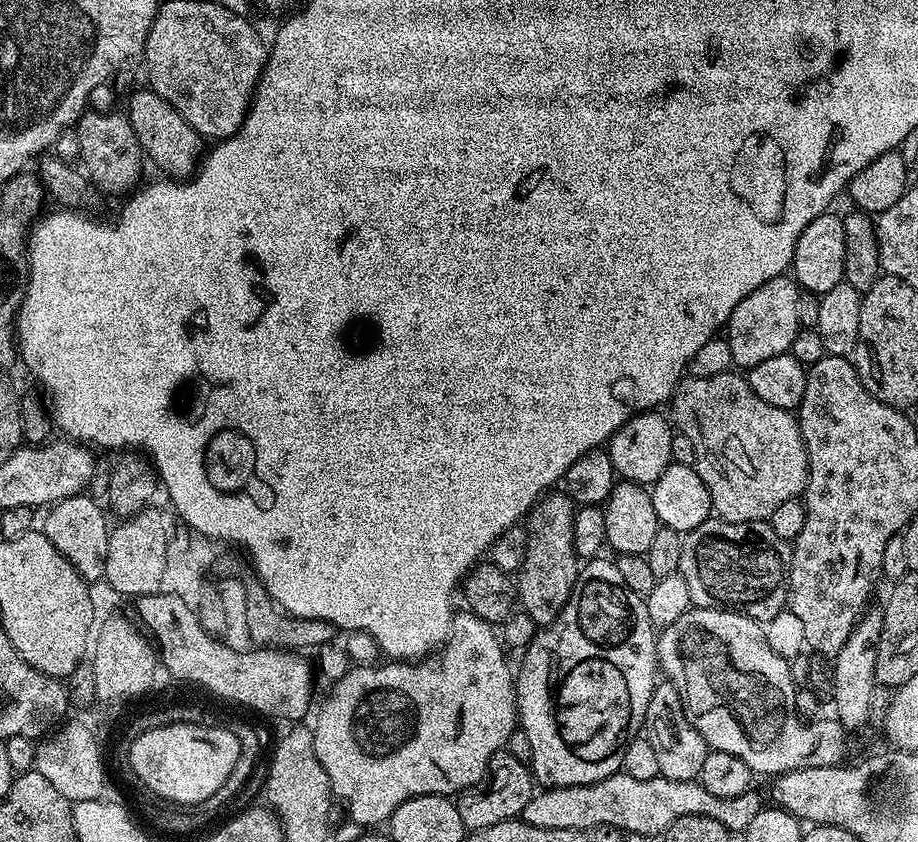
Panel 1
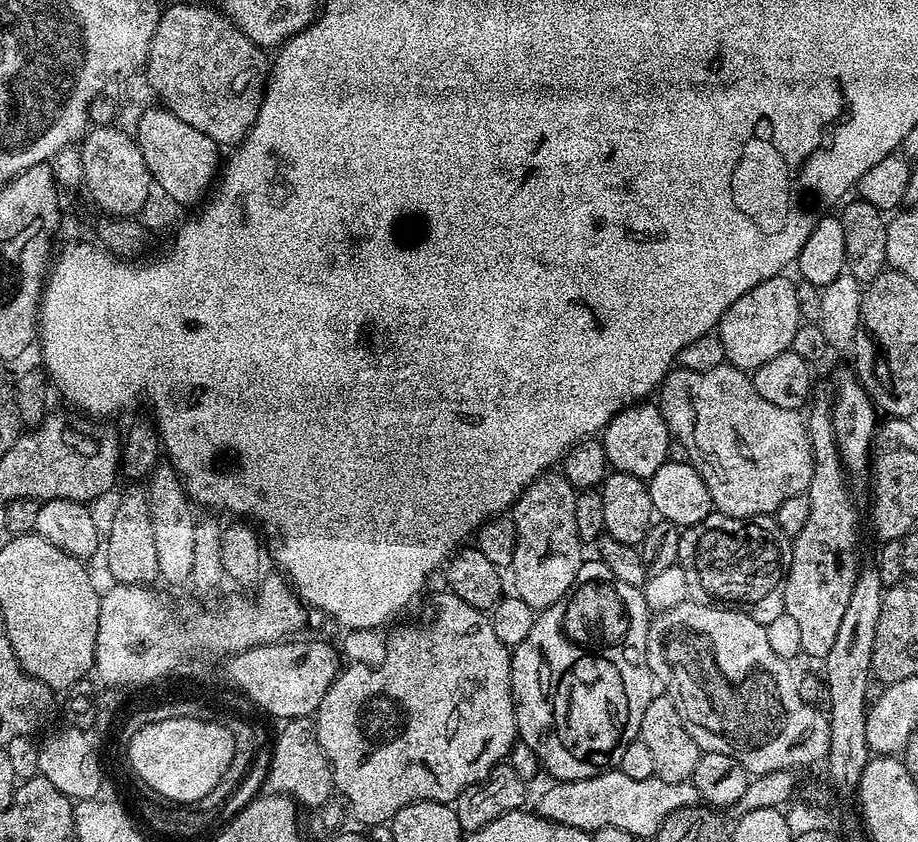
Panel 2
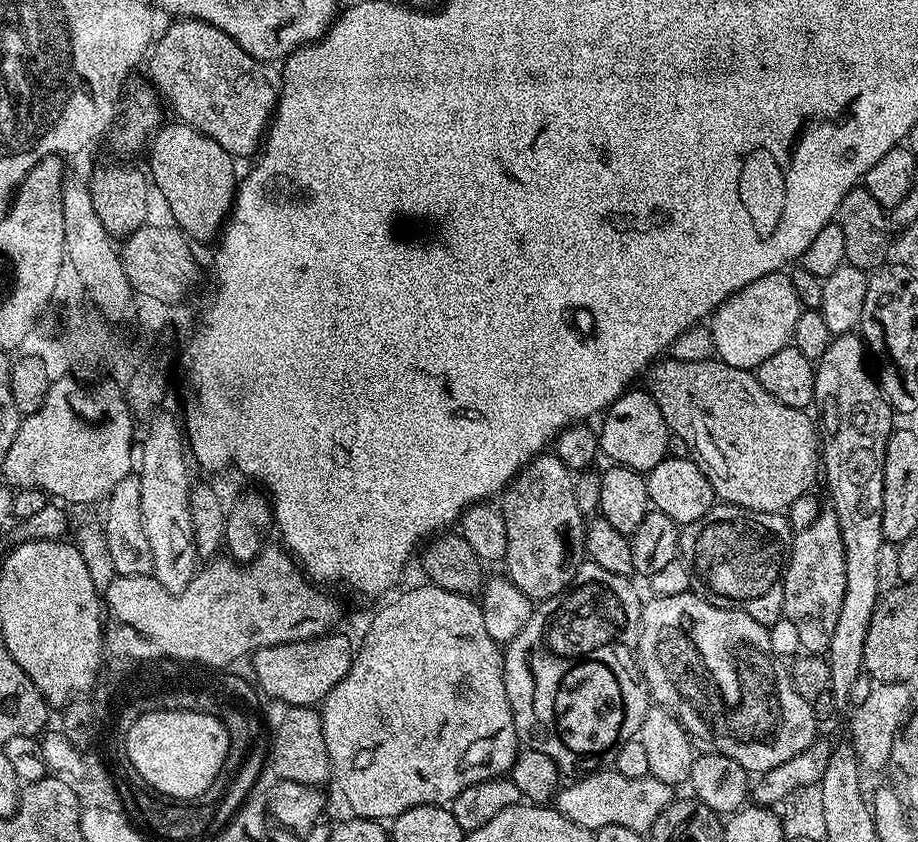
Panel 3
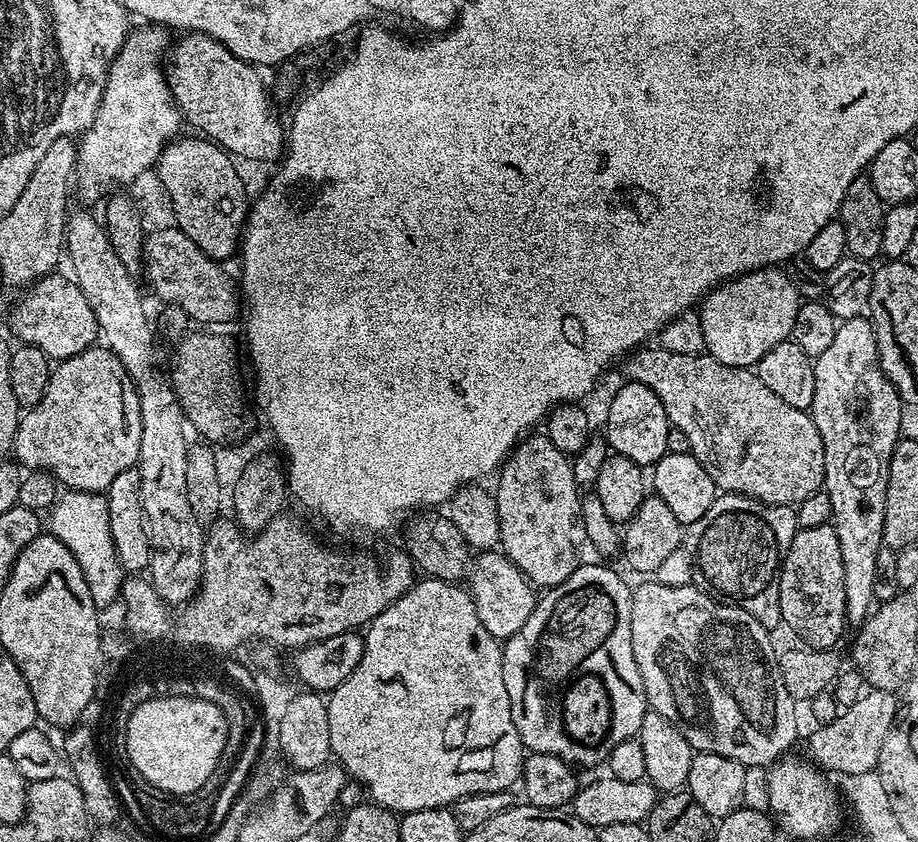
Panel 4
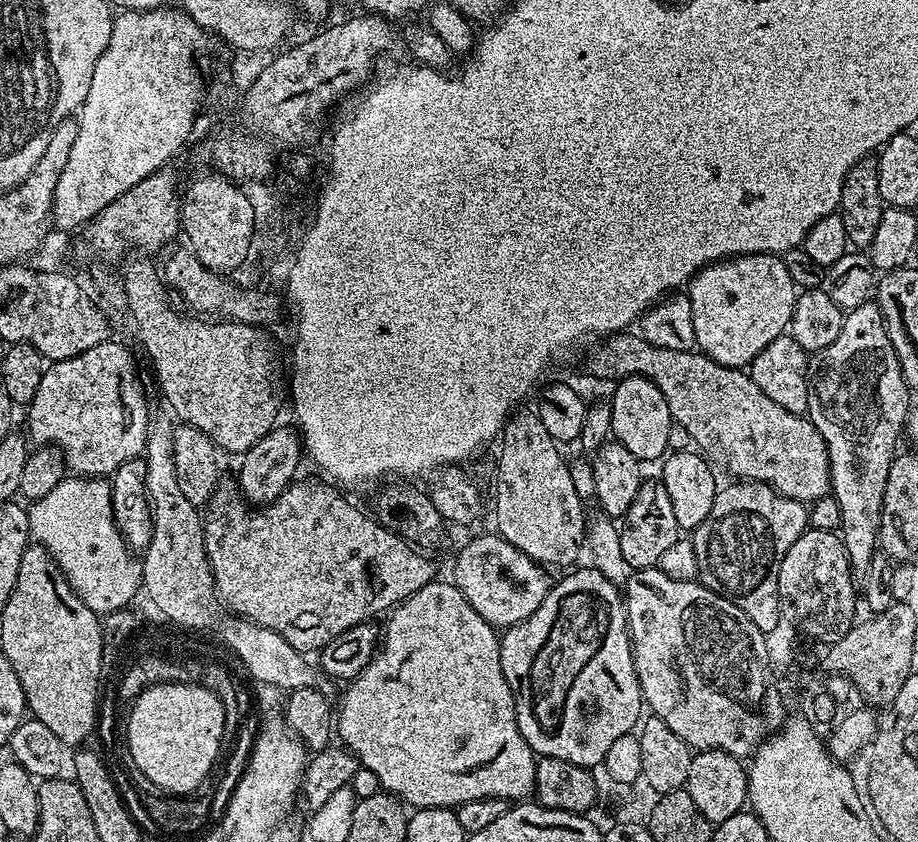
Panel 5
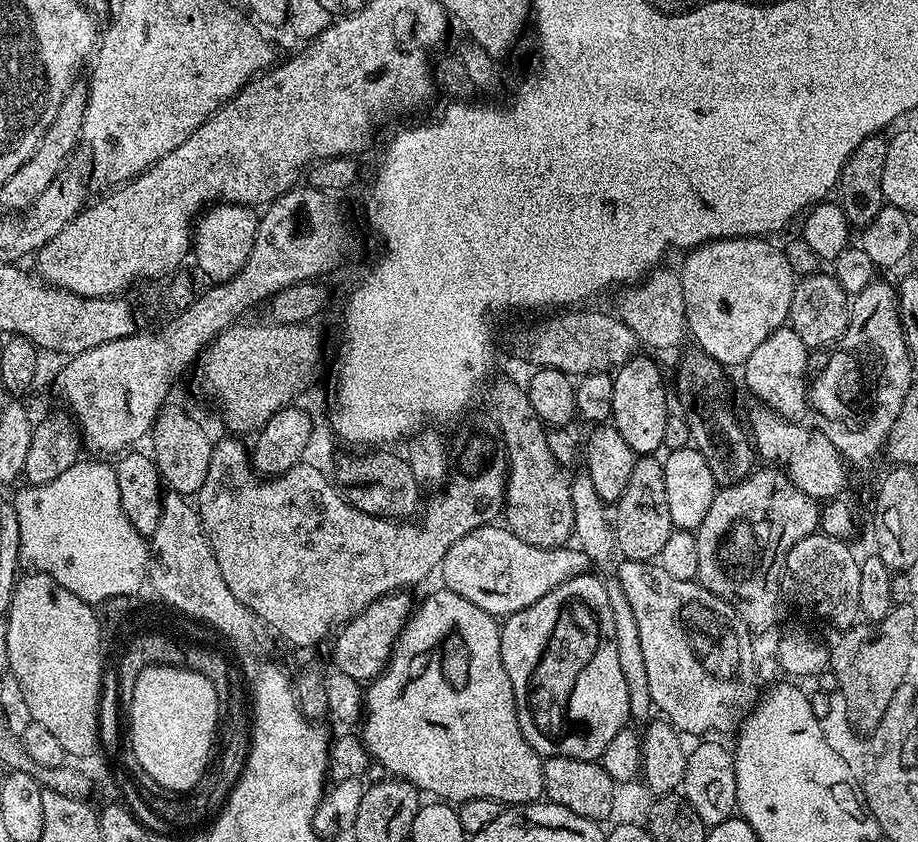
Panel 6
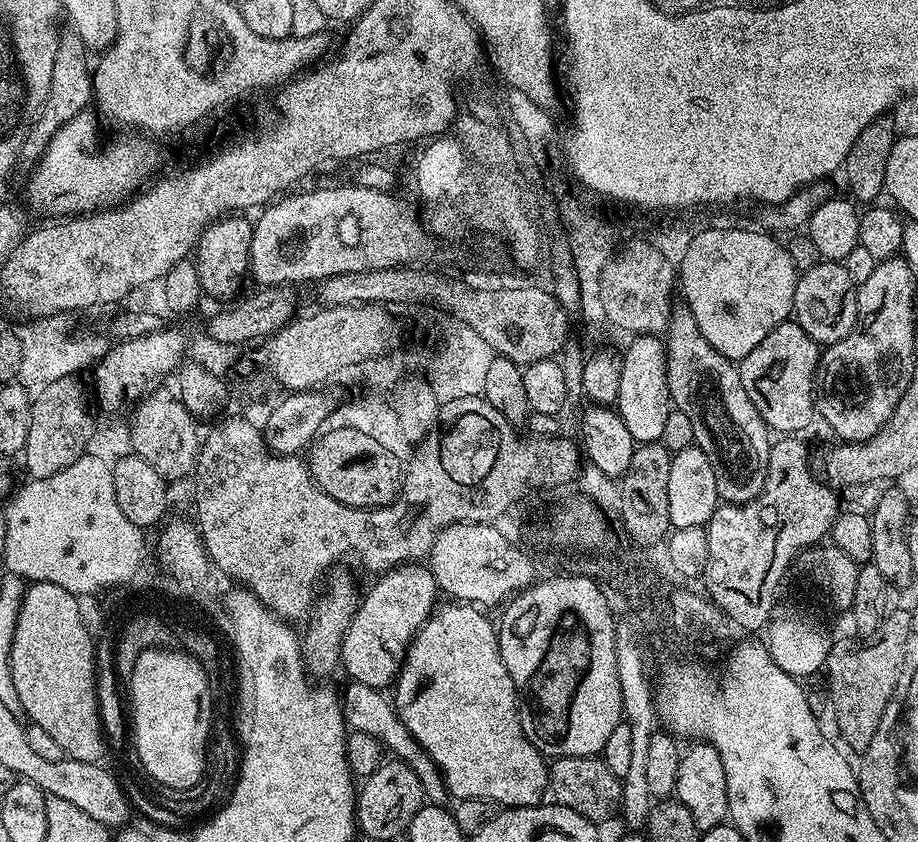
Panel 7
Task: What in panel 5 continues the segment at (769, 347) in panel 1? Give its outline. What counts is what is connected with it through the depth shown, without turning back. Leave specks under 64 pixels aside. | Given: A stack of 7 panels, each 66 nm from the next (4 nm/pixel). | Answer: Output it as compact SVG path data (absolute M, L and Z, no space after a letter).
M771 252L735 255L709 264L691 277L686 288L696 348L727 368L747 369L774 338L788 332L798 289L783 259Z

